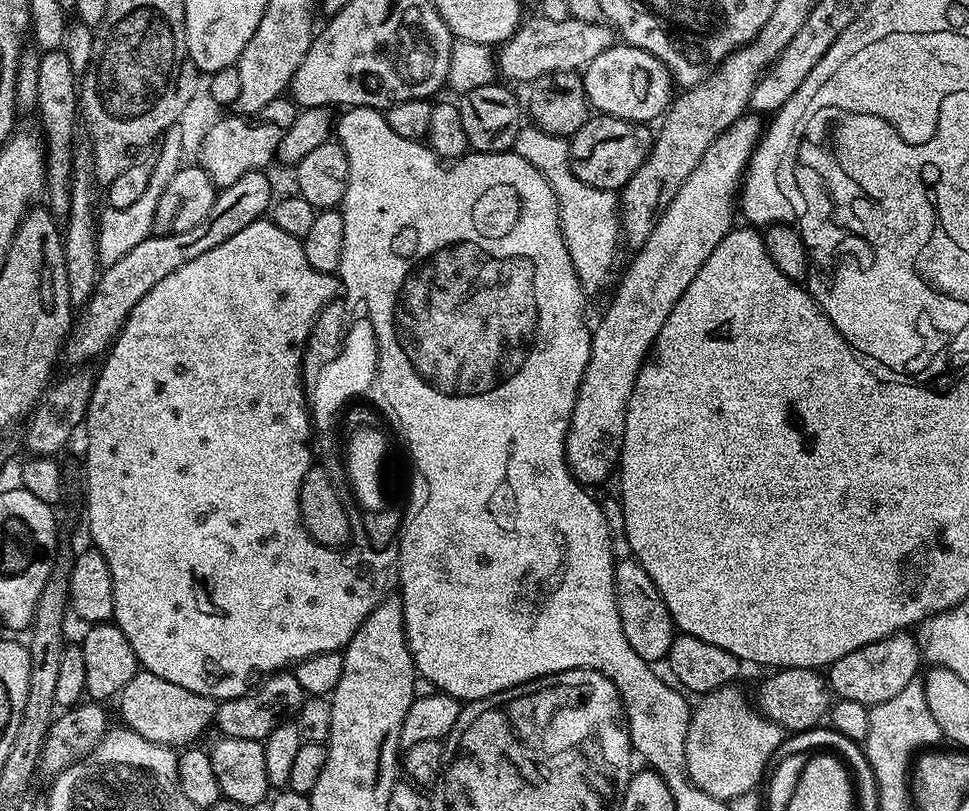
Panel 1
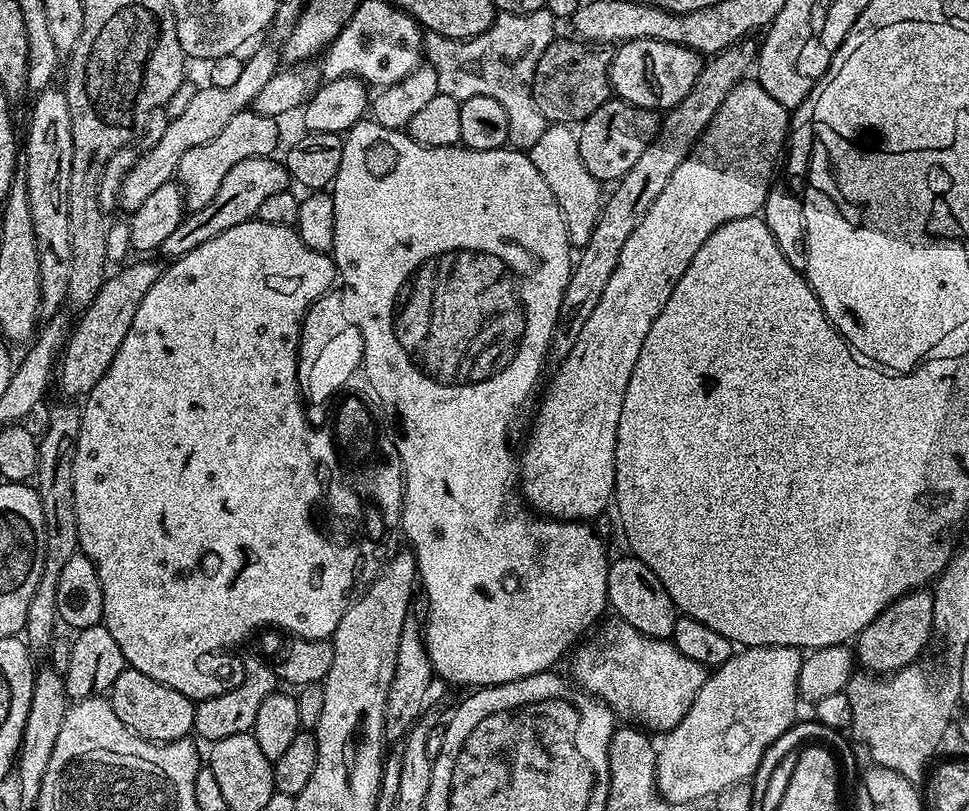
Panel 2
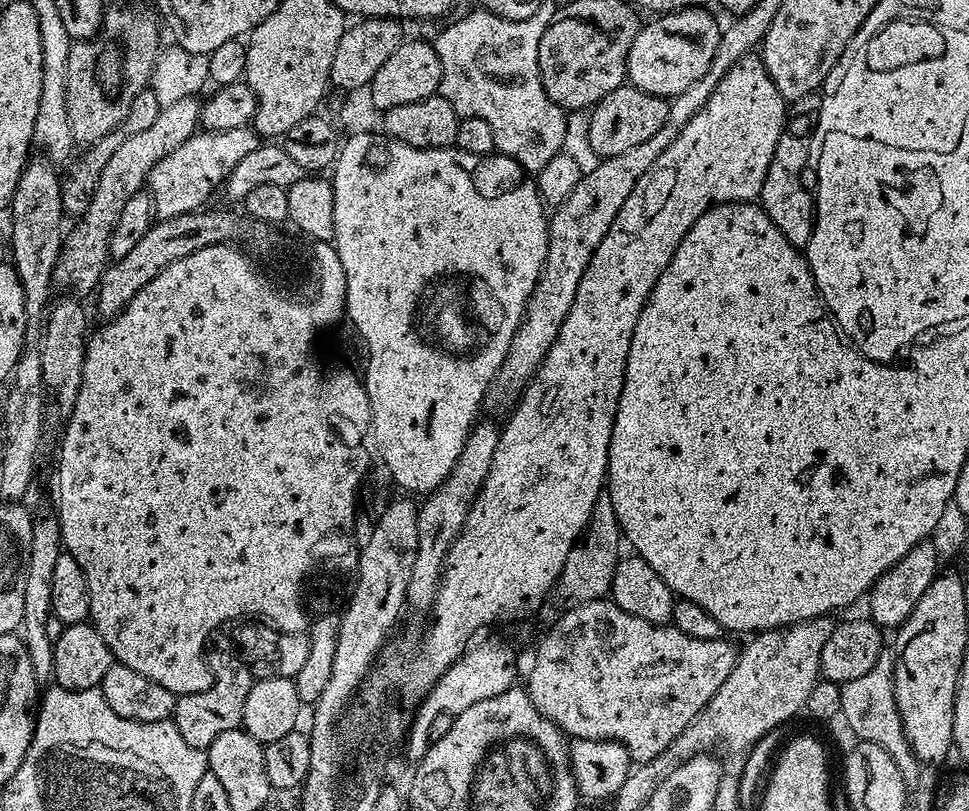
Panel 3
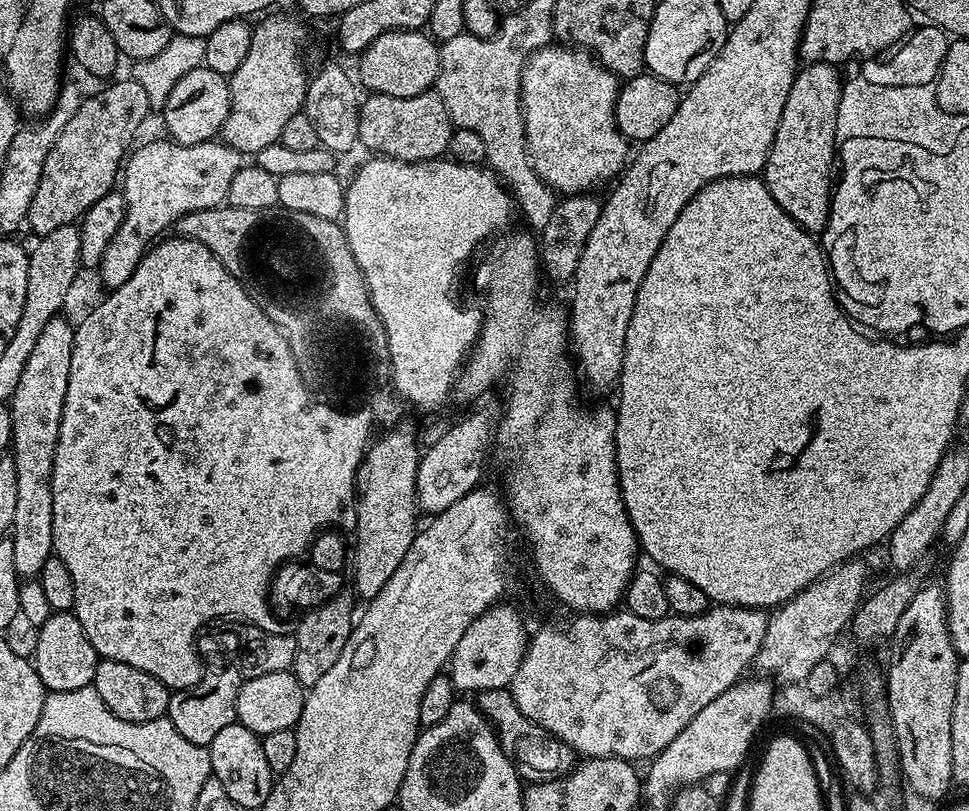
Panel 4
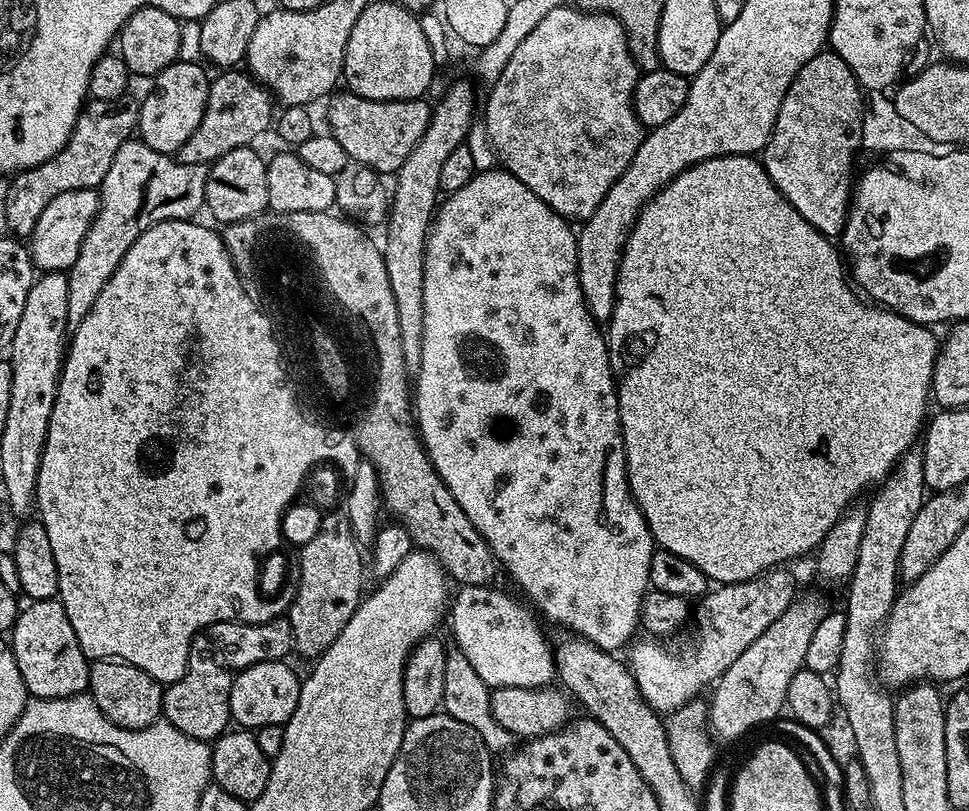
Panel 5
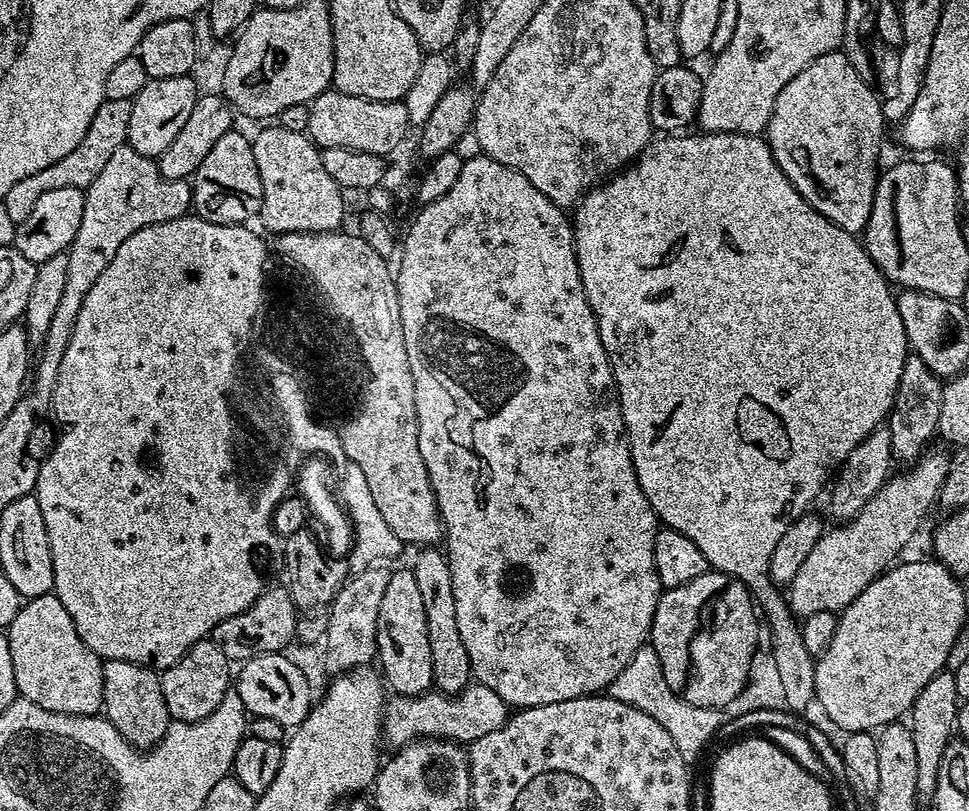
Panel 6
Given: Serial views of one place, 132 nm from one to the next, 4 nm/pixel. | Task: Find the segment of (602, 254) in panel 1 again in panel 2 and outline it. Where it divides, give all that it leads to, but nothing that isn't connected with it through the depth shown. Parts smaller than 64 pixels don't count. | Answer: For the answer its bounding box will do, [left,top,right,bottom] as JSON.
[526,124,602,250]

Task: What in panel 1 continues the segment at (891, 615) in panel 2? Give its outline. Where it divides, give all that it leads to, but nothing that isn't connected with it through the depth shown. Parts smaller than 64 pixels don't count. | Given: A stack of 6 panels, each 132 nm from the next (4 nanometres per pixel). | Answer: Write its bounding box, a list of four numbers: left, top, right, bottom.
[826,631,922,706]

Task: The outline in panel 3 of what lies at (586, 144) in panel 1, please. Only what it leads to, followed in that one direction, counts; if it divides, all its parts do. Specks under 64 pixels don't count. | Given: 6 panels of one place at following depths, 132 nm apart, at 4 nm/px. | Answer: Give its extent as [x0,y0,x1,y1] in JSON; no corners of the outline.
[588,86,669,157]

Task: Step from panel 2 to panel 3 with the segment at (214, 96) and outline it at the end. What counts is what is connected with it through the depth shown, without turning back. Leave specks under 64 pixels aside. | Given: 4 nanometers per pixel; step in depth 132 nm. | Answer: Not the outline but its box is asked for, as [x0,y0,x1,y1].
[52,96,201,294]

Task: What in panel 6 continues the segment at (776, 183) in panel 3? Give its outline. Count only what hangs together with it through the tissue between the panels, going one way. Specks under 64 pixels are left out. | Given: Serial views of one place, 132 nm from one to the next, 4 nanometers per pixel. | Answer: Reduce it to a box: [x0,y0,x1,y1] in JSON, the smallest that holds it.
[766,50,886,234]

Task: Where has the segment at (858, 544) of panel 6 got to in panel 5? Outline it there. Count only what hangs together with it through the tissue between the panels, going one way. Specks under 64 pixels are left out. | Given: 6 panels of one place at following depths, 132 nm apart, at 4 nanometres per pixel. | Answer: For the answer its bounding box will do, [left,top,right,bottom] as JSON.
[708,593,830,741]

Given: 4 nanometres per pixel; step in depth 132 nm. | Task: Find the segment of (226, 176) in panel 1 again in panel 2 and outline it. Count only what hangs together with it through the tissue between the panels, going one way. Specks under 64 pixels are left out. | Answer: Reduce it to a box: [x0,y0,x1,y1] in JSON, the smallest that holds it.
[178,110,280,213]

